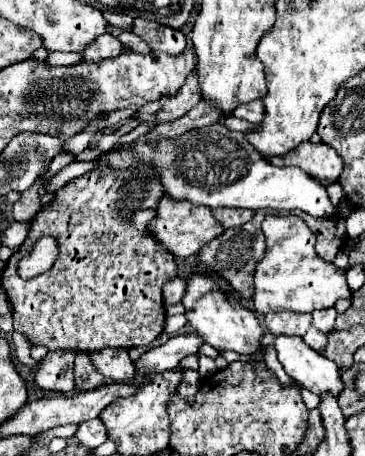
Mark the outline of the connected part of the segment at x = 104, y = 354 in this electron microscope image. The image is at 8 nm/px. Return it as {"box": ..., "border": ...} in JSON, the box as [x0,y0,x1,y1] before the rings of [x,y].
{"box":[88,349,134,381],"border":[[[102,349],[96,353],[88,353],[92,357],[92,365],[96,365],[96,371],[112,381],[132,381],[134,369],[128,357],[128,351],[124,349]]]}

